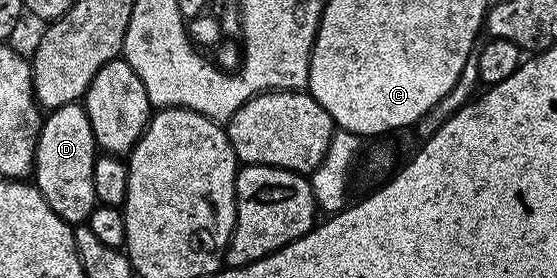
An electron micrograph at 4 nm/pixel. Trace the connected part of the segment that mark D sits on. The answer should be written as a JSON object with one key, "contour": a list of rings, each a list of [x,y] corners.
{"contour":[[[82,104],[62,105],[42,118],[39,142],[36,143],[33,184],[52,211],[72,227],[86,222],[95,210],[93,167],[96,156],[93,127]]]}

